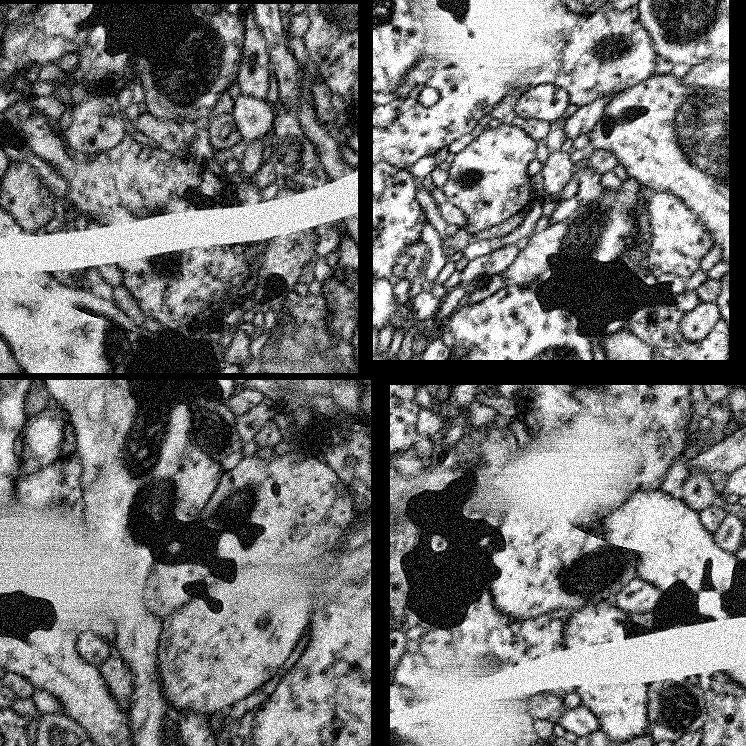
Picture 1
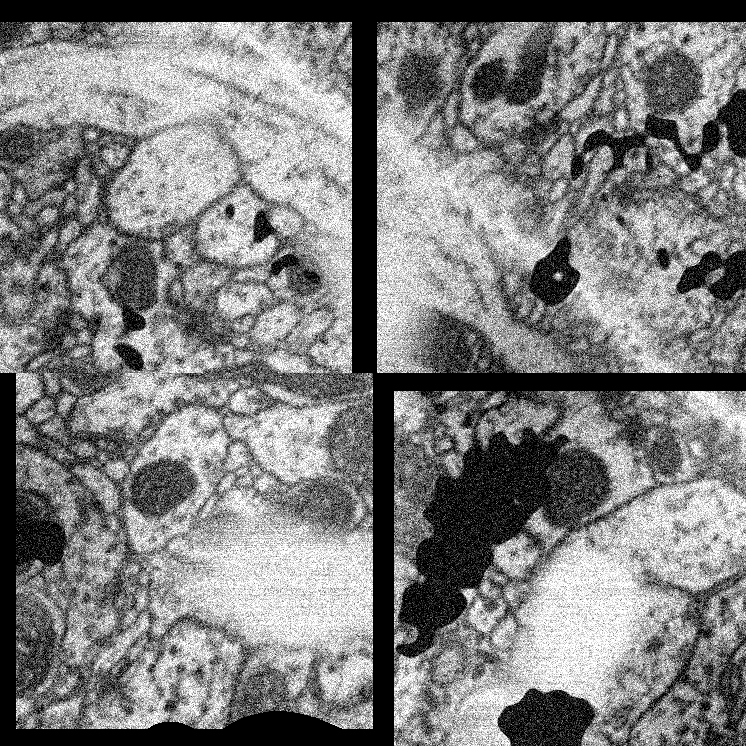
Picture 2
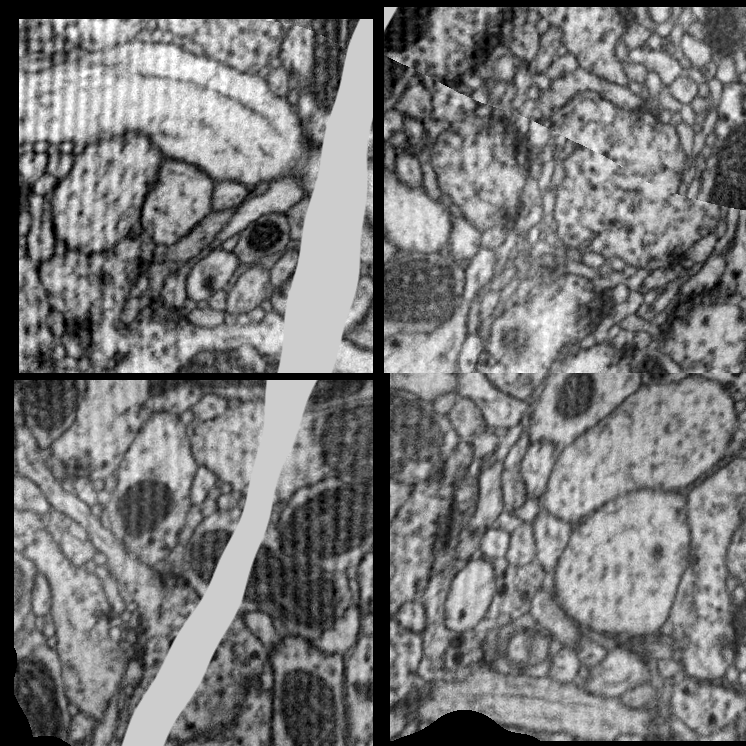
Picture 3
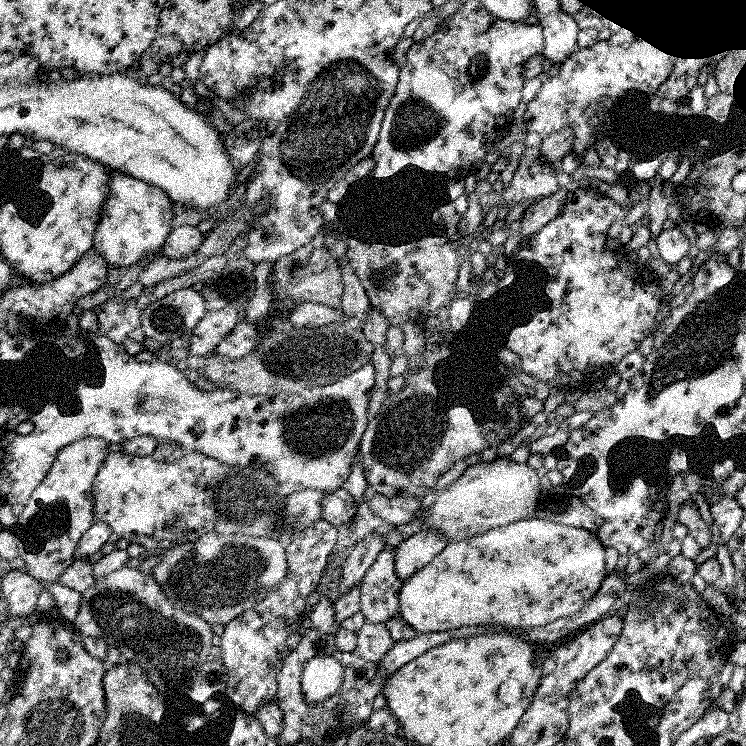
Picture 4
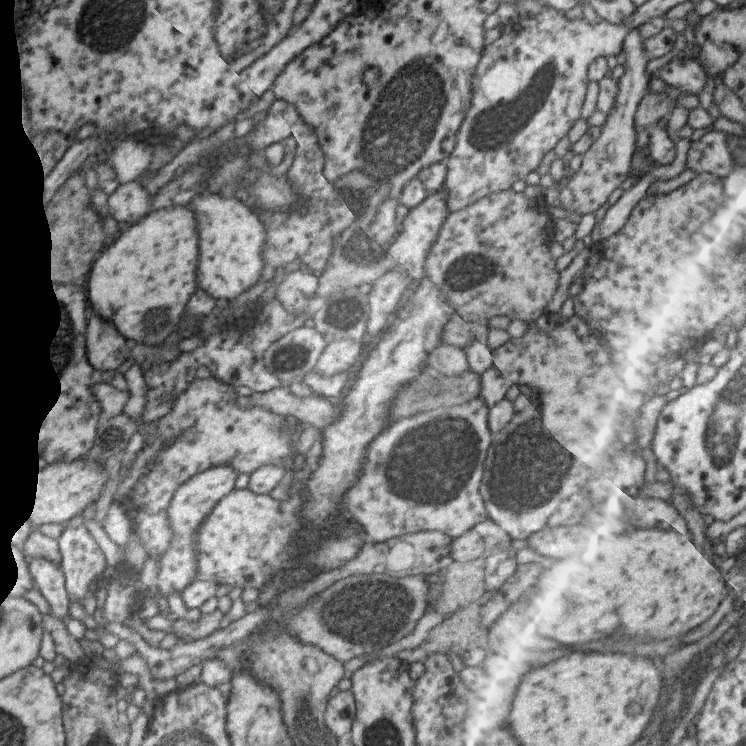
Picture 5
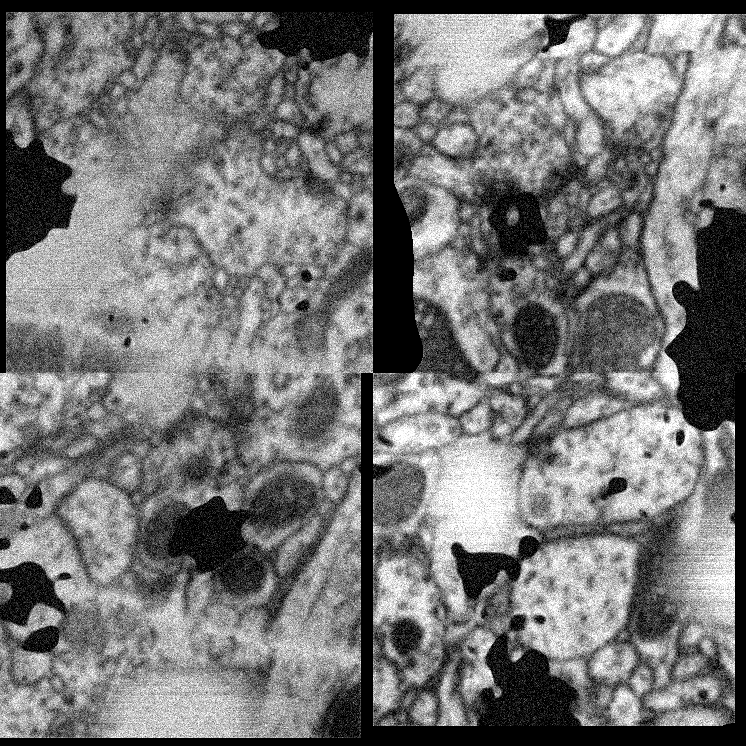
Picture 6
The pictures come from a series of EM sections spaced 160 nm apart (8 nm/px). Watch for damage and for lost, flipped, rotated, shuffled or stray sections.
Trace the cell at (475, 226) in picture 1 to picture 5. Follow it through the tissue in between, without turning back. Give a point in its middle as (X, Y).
(189, 504)

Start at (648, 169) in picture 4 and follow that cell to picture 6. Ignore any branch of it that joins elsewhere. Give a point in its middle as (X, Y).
(222, 81)

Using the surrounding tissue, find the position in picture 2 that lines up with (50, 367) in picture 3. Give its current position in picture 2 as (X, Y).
(66, 352)

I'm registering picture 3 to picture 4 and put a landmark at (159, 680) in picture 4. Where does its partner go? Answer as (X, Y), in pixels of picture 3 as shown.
(311, 635)

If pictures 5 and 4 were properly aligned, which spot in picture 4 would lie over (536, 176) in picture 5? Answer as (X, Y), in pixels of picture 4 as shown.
(460, 180)

